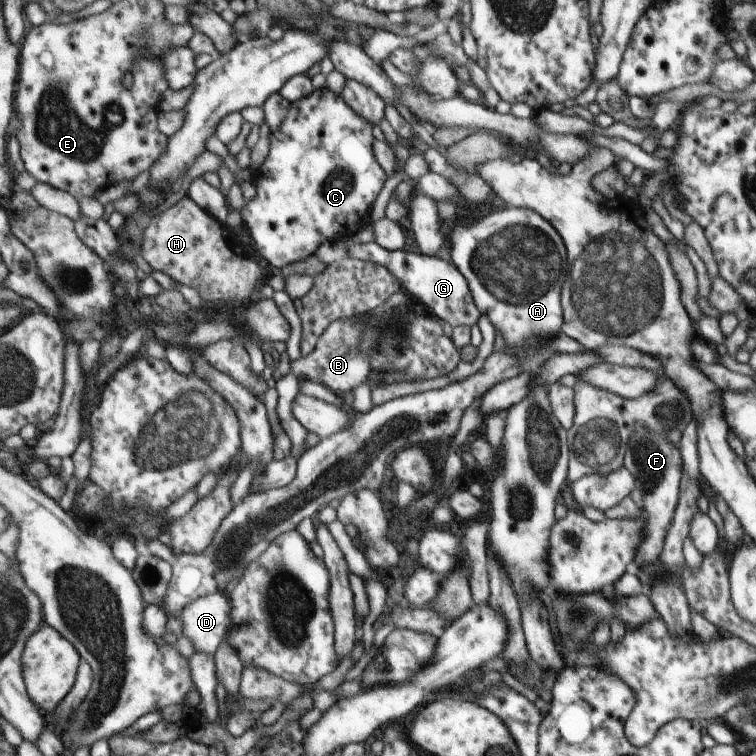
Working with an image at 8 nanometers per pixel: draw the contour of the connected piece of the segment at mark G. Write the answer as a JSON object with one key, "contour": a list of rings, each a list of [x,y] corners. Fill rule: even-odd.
{"contour":[[[375,241],[368,244],[350,244],[348,255],[354,256],[354,259],[362,258],[362,261],[381,265],[397,279],[404,292],[410,294],[416,302],[422,302],[430,315],[446,322],[450,329],[458,326],[471,328],[478,323],[481,312],[473,302],[468,280],[457,270],[457,267],[453,266],[452,262],[444,262],[436,256],[414,254],[405,249],[388,251]]]}

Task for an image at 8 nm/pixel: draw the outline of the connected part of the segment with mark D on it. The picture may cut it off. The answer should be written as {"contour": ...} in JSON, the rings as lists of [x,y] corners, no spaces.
{"contour":[[[215,593],[201,597],[195,602],[189,603],[179,619],[183,623],[182,637],[187,637],[193,643],[196,652],[216,656],[225,642],[228,630],[232,625],[233,601],[229,594]]]}

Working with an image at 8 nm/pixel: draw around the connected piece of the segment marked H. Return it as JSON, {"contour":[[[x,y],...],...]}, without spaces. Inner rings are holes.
{"contour":[[[186,196],[165,213],[155,215],[151,226],[145,231],[143,256],[153,269],[168,274],[174,281],[197,289],[204,302],[216,300],[242,300],[243,303],[255,299],[258,291],[266,284],[264,266],[250,257],[246,251],[232,248],[227,236],[228,228],[219,219],[201,208],[191,197]]]}

